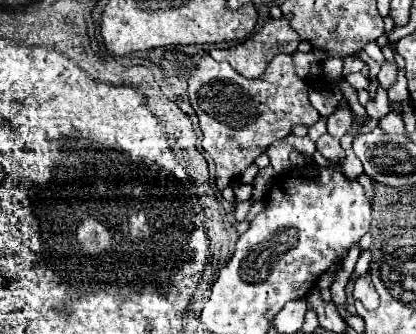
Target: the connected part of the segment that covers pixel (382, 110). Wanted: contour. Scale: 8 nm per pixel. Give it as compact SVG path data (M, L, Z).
M377 86L377 94L375 94L375 98L371 98L371 100L367 102L365 110L367 110L367 116L369 116L371 120L379 120L379 118L387 116L387 114L389 114L387 90L381 88L381 86Z

